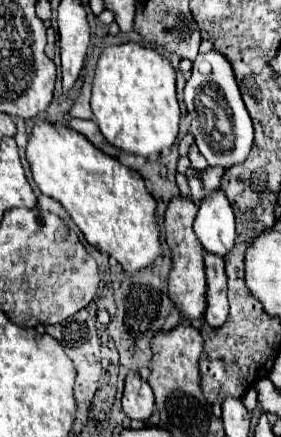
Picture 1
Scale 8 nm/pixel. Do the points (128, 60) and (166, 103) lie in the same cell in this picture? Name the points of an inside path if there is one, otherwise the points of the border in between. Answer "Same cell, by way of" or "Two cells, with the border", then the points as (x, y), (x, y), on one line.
Same cell, by way of (136, 93)

